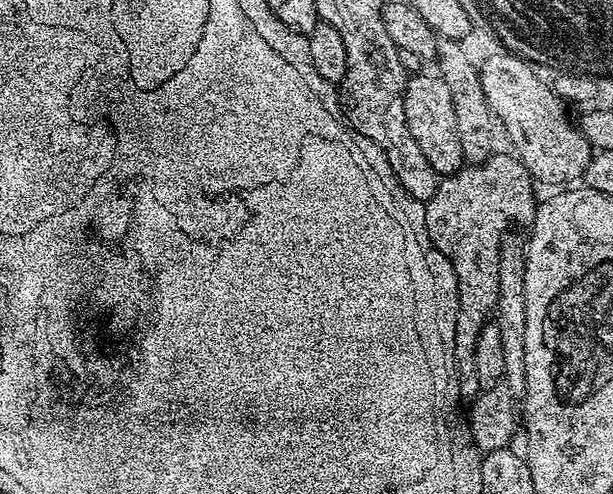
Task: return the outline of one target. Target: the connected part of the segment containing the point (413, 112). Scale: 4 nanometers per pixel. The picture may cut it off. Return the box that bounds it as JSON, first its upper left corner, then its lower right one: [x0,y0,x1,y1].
[404,73,465,176]

